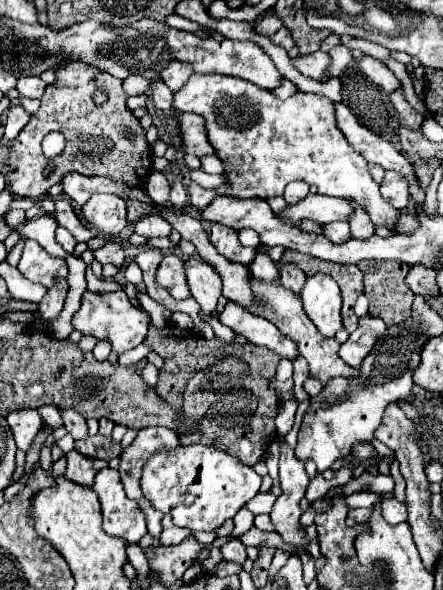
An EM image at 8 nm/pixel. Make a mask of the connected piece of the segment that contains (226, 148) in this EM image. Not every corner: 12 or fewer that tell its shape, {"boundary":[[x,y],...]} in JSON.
{"boundary":[[192,73],[178,111],[206,119],[226,187],[270,199],[290,181],[356,201],[374,225],[400,211],[346,143],[330,99],[278,99]]}

